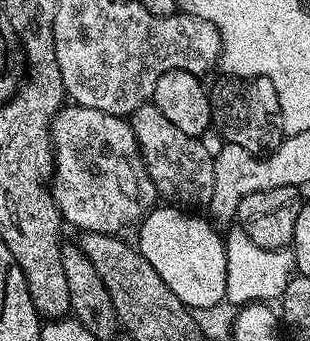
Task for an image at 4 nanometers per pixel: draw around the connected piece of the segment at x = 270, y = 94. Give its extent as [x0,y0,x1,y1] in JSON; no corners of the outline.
[210,76,285,156]

